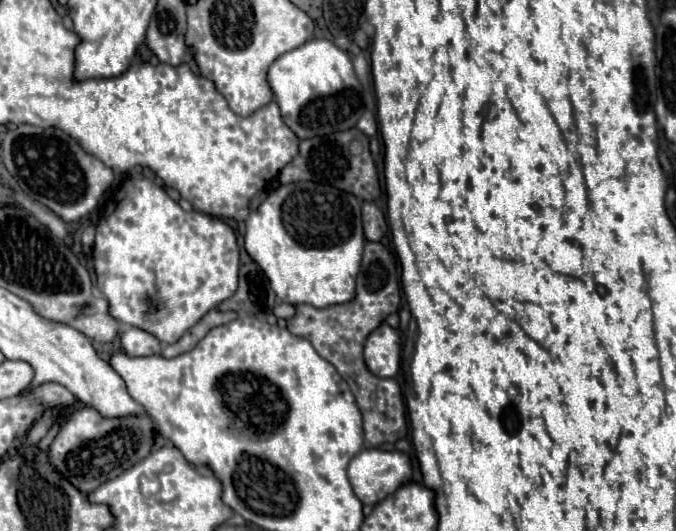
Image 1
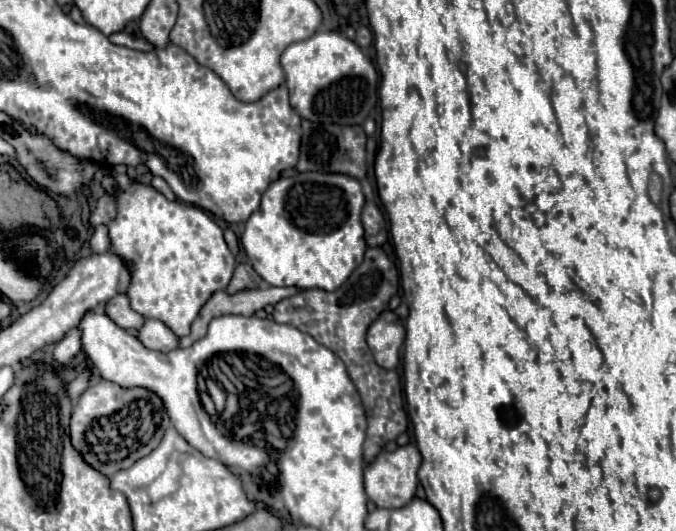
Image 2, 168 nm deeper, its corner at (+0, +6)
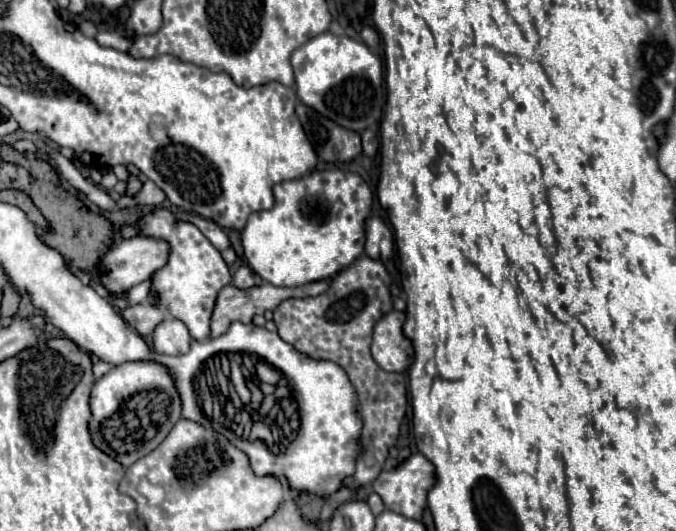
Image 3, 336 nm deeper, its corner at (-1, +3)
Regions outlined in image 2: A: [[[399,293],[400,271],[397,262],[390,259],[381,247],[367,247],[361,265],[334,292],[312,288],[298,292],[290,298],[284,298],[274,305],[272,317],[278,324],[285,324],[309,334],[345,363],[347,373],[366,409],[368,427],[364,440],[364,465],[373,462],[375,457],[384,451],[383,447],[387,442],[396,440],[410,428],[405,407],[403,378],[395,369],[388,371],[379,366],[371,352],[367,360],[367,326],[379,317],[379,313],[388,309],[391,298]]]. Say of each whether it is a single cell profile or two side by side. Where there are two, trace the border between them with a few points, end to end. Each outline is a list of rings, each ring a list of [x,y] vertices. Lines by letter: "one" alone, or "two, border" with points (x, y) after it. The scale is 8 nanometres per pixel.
A: one

